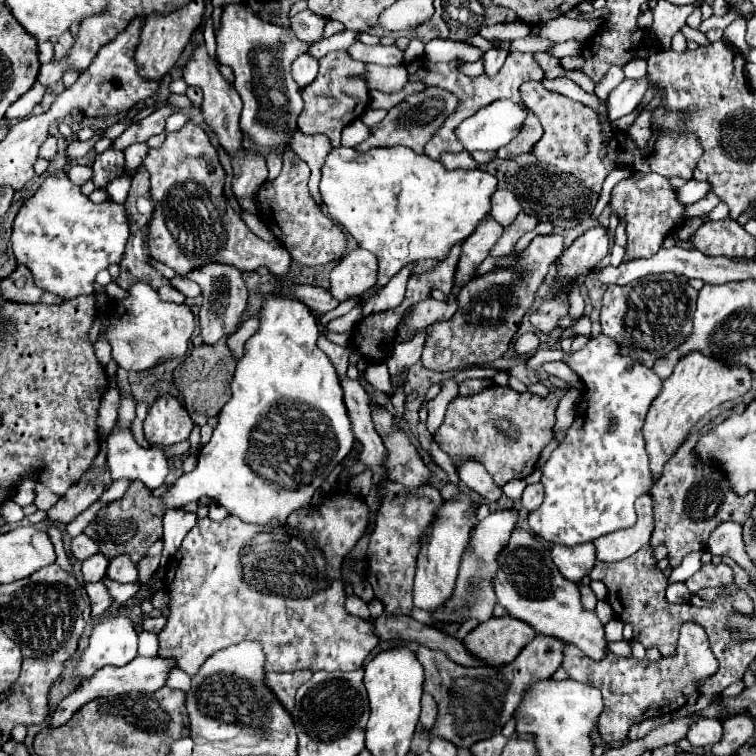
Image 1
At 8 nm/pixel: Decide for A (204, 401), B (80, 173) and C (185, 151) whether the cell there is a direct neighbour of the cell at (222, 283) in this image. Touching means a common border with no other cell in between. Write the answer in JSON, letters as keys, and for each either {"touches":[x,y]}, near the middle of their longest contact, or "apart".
{"A":{"touches":[215,342]},"B":"apart","C":{"touches":[214,261]}}

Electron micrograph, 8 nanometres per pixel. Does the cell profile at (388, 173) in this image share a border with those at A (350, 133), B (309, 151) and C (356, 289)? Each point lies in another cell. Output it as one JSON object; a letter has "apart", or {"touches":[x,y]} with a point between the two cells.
{"A":{"touches":[347,146]},"B":{"touches":[319,177]},"C":{"touches":[377,262]}}

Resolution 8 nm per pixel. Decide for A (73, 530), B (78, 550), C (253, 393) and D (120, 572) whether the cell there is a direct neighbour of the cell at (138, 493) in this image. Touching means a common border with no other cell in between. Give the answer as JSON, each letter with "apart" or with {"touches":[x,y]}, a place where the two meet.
{"A":{"touches":[94,517]},"B":{"touches":[94,538]},"C":{"touches":[163,502]},"D":{"touches":[127,555]}}

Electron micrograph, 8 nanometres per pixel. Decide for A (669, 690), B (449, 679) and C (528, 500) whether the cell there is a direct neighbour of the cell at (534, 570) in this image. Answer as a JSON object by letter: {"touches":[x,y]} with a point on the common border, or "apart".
{"A":{"touches":[584,653]},"B":{"touches":[552,636]},"C":"apart"}

